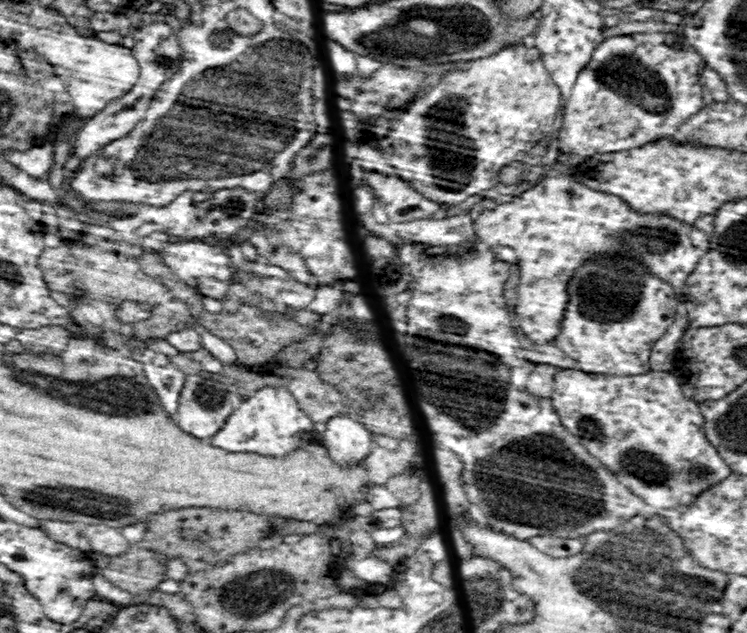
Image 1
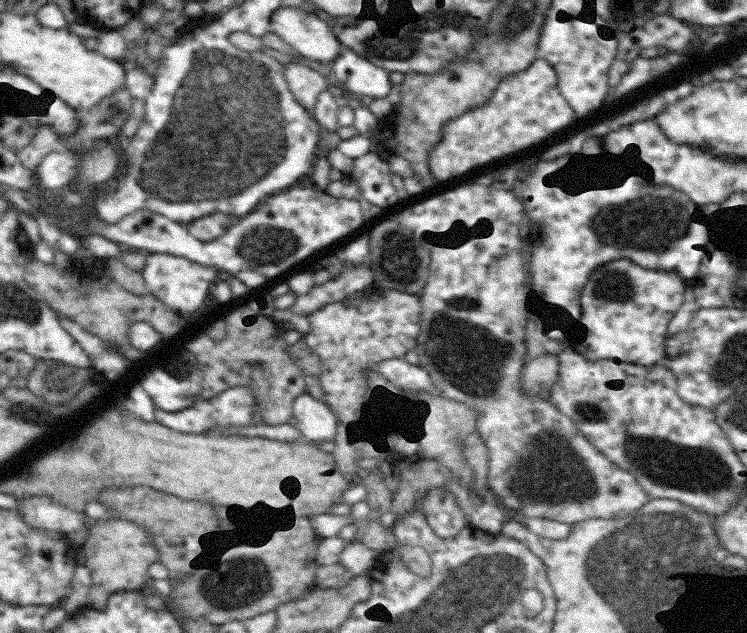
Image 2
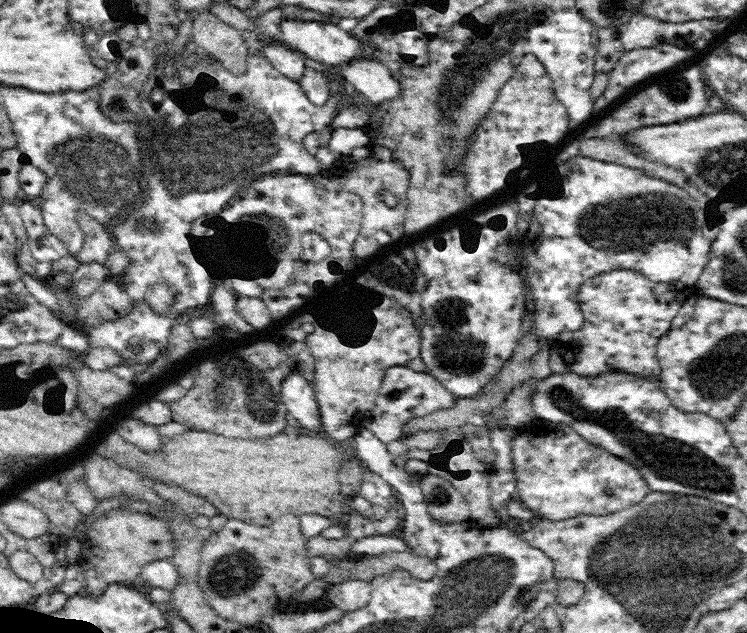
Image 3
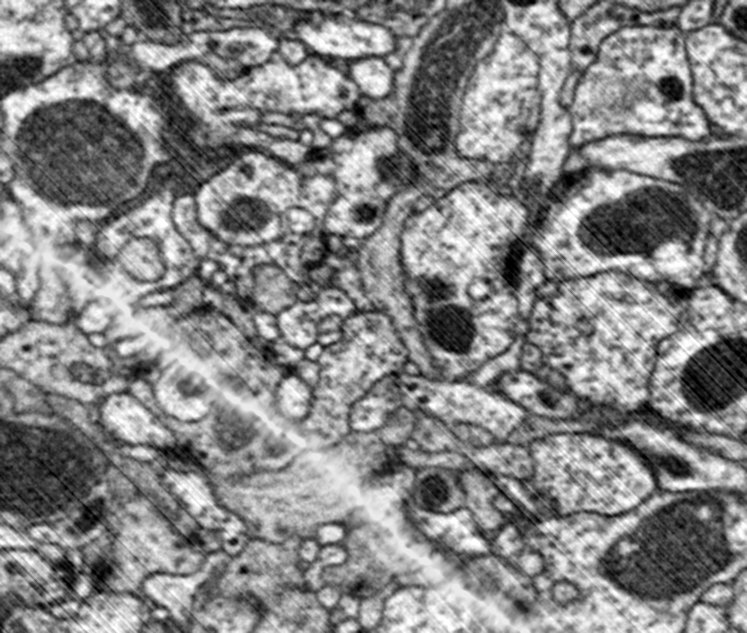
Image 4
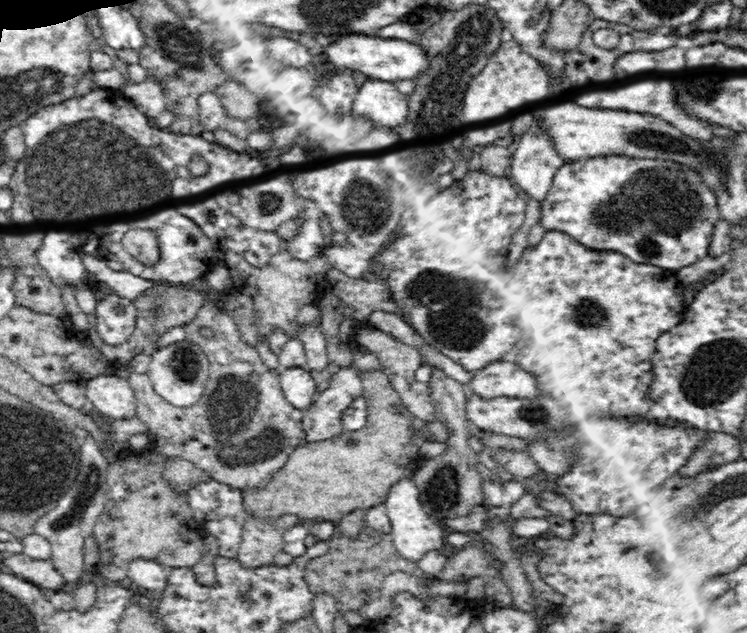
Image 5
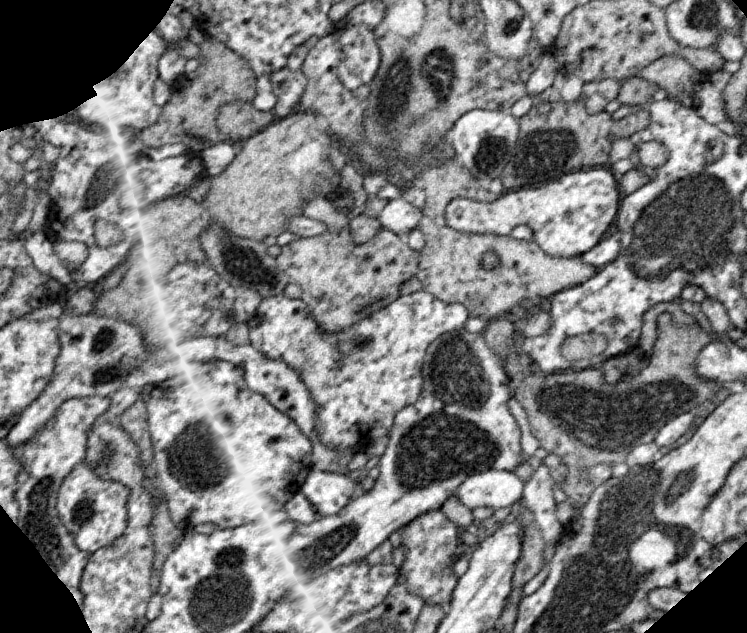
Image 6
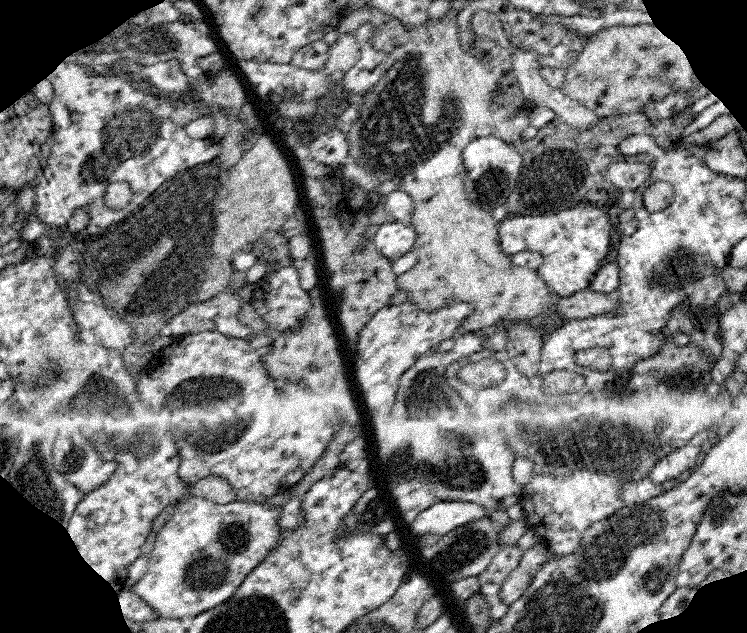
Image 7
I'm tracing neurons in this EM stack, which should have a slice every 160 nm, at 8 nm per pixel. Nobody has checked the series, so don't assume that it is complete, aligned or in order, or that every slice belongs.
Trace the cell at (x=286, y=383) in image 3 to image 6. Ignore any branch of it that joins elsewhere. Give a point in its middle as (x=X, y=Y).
(x=398, y=216)

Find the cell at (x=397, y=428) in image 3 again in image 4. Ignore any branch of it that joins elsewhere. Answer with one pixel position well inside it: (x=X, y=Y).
(x=454, y=402)

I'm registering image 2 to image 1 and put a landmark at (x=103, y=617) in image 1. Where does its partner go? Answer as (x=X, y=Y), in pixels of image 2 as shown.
(x=87, y=607)

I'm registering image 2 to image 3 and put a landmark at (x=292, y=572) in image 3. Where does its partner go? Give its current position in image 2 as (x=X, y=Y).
(x=294, y=576)

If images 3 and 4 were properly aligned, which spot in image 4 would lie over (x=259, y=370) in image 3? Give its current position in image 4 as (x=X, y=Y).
(x=263, y=385)

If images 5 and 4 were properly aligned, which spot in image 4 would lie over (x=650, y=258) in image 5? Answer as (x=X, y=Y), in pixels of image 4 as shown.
(x=649, y=268)

